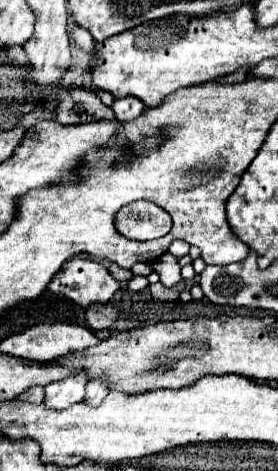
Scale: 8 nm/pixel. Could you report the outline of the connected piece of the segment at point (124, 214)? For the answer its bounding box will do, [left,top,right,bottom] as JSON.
[114,201,172,241]

